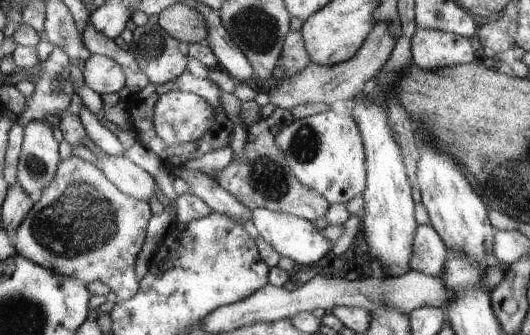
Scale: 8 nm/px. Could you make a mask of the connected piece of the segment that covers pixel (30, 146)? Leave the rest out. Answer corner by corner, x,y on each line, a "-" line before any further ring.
43,120
26,123
23,128
24,140
17,164
17,183
27,191
35,202
52,183
59,163
57,139
51,126

